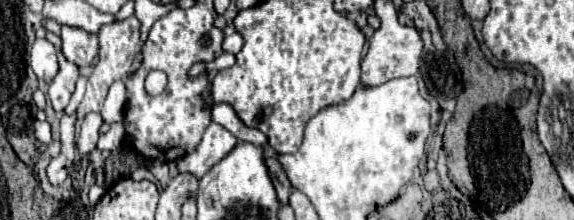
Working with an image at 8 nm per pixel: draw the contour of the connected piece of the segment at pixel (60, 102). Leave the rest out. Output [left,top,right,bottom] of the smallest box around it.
[48,54,78,112]

